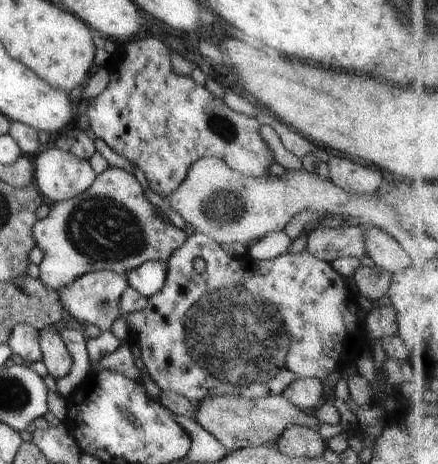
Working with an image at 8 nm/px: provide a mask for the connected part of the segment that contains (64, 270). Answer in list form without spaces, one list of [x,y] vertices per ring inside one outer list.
[[[112,166],[97,174],[80,194],[49,203],[47,215],[31,227],[34,244],[43,251],[38,278],[44,288],[55,291],[92,271],[122,274],[146,261],[162,262],[167,266],[172,252],[186,240],[182,229],[158,215],[136,178]]]

